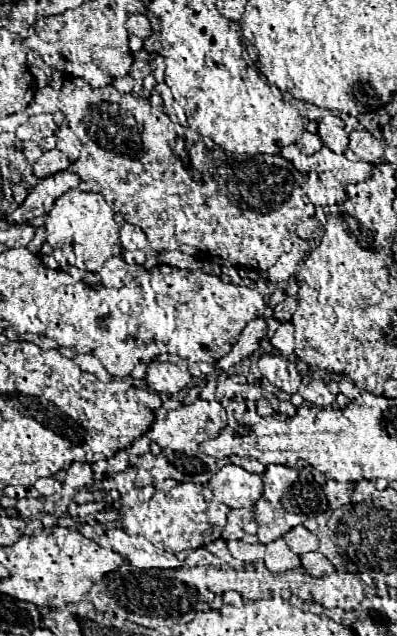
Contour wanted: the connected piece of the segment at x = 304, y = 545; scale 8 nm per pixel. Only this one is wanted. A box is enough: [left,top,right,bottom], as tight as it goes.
[283,525,317,557]

